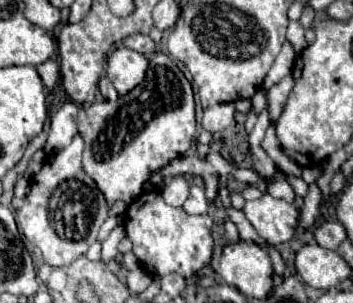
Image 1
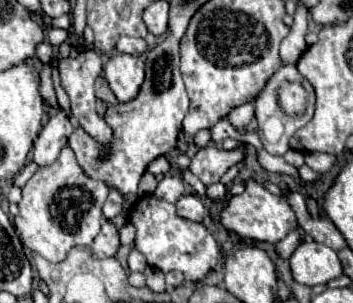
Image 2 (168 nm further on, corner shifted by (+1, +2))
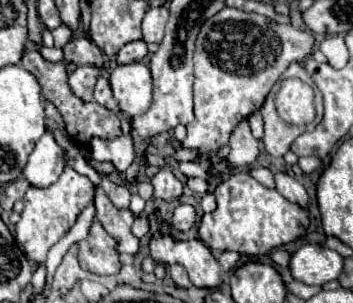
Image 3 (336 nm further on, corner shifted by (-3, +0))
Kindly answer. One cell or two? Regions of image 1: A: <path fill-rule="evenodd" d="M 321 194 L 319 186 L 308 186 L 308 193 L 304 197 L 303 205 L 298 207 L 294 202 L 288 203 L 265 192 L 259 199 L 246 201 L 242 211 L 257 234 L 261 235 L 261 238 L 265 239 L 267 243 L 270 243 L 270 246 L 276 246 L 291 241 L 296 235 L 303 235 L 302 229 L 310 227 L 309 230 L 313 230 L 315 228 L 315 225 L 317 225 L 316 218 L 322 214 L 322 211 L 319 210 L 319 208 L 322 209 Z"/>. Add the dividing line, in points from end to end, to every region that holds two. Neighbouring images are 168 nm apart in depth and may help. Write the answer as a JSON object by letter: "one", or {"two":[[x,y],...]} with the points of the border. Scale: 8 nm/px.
{"A":{"two":[[299,207],[299,222],[295,230],[297,234]]}}

